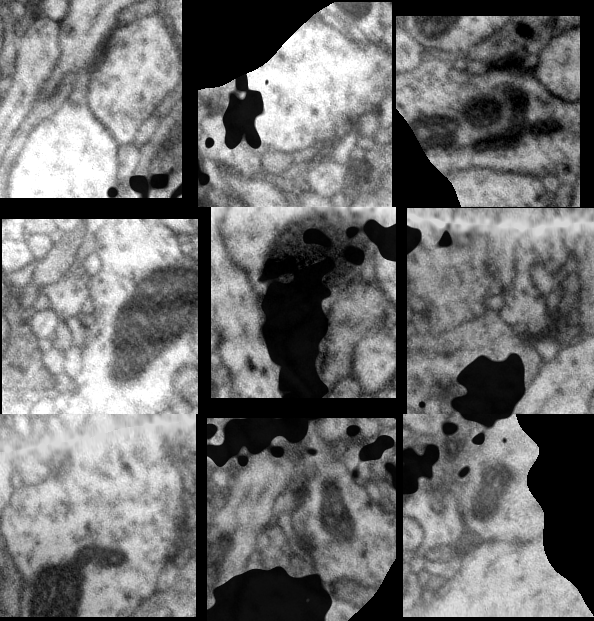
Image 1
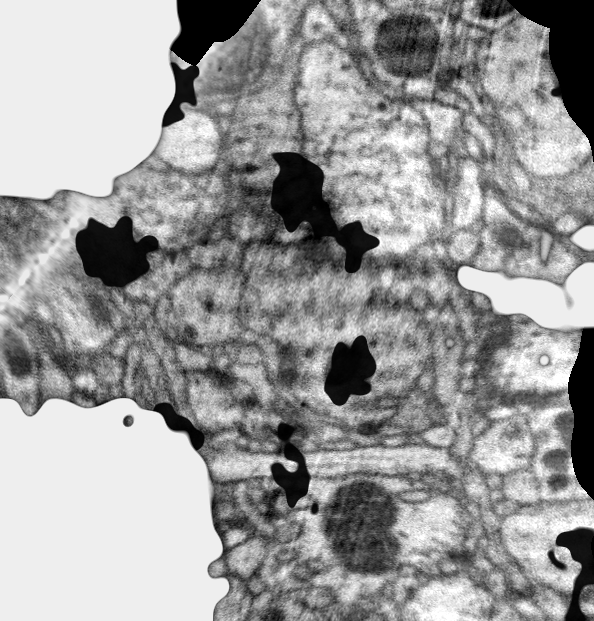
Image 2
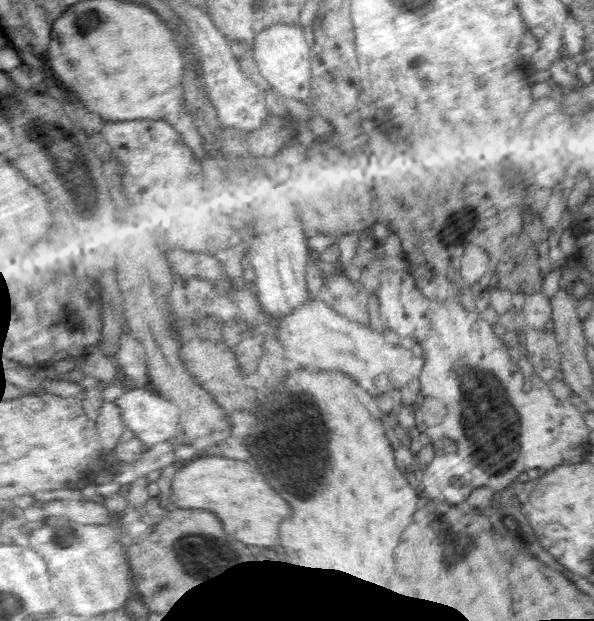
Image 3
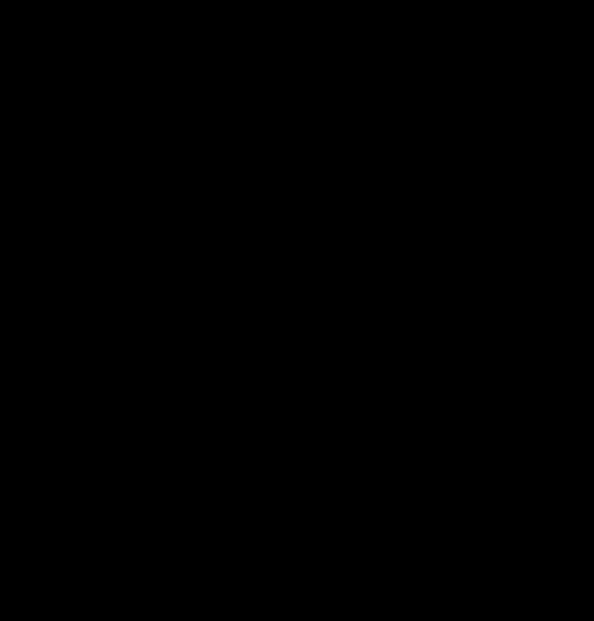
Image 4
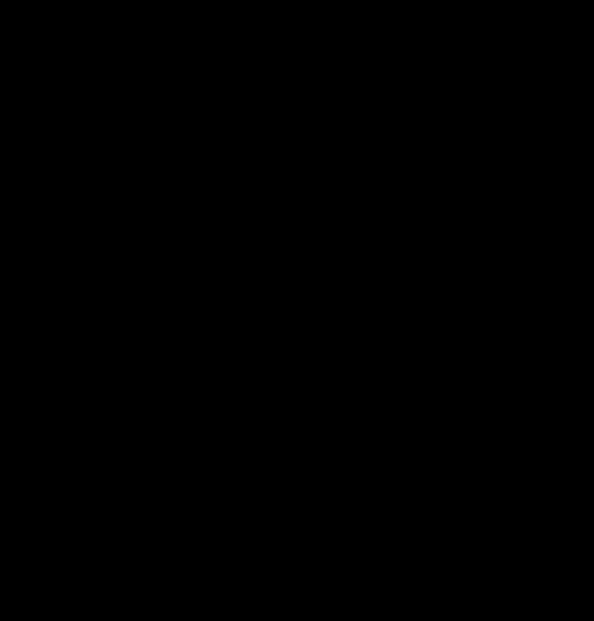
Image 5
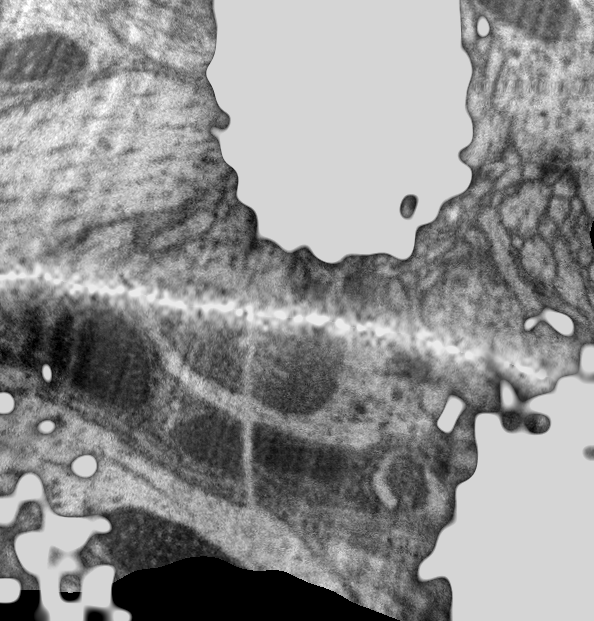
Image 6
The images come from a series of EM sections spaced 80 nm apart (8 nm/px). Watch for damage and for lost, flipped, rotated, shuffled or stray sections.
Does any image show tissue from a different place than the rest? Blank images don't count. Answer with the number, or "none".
6

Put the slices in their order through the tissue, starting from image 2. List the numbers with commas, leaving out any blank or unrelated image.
2, 3, 1

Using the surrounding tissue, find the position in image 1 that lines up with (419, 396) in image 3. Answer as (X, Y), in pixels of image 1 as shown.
(175, 399)

